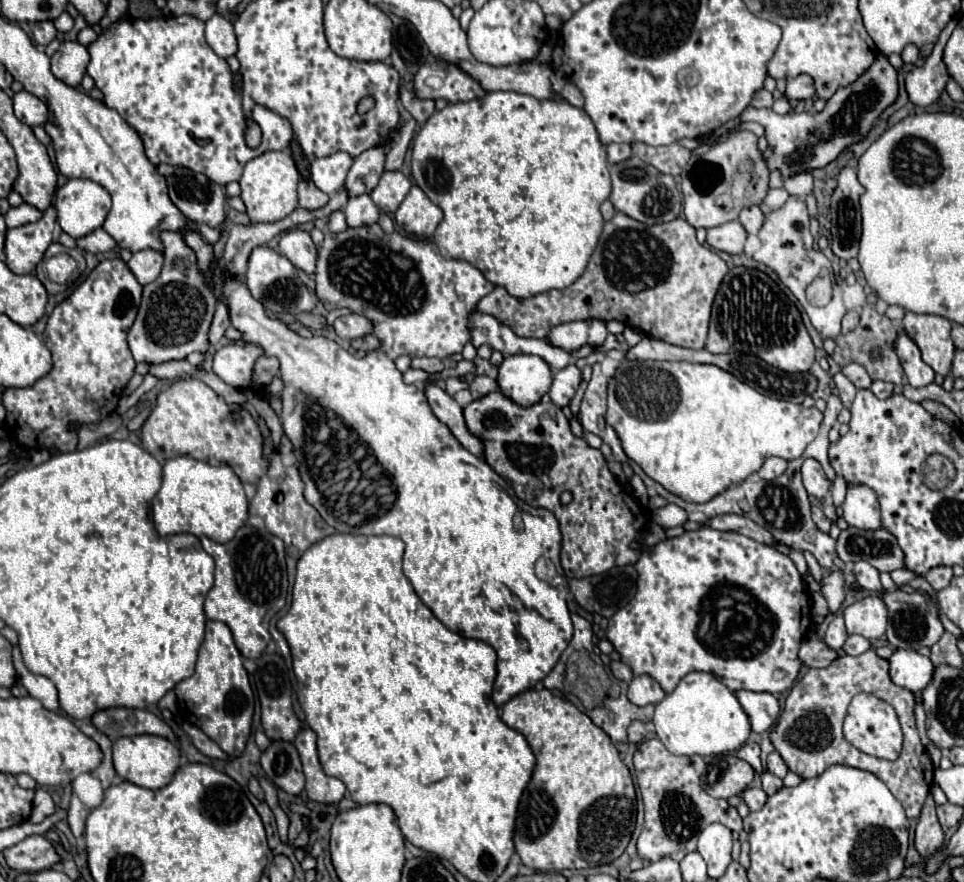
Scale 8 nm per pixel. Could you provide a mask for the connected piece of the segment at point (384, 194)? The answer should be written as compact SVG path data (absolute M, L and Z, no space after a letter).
M383 171L377 187L371 191L371 199L381 211L391 215L395 213L395 207L399 207L399 203L405 199L411 185L413 183L401 171Z

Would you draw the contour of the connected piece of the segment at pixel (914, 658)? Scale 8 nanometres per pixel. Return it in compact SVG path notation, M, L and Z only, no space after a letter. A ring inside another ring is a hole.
M897 649L891 659L891 679L895 685L905 687L909 691L919 691L927 687L927 683L933 679L933 663L929 657L917 653L917 651L907 651L907 649Z

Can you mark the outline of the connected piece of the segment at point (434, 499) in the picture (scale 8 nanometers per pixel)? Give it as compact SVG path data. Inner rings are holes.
M223 271L215 273L215 291L217 295L227 295L227 303L231 303L231 325L237 327L243 333L243 341L251 341L257 343L265 349L265 355L275 355L281 361L281 377L285 381L285 389L281 393L283 397L283 413L281 413L281 421L283 421L283 429L285 435L291 439L293 443L293 451L297 457L297 467L299 473L303 477L305 483L305 499L319 511L319 515L331 525L335 527L339 533L361 533L361 535L393 535L399 537L405 543L405 567L403 573L409 579L409 583L413 585L415 593L419 595L419 599L433 611L433 615L451 631L461 633L463 637L469 639L481 639L487 645L491 645L497 651L497 679L495 679L495 687L493 687L493 703L497 707L501 707L503 703L507 703L511 697L531 689L535 683L539 683L541 679L545 679L545 675L555 667L555 663L559 661L559 655L565 651L567 643L571 641L573 636L573 623L571 613L567 608L567 599L569 587L567 587L567 579L563 575L561 563L559 563L559 551L561 551L561 531L559 531L559 521L555 519L555 515L547 509L537 509L537 515L533 515L533 511L523 511L523 523L525 529L523 531L515 531L513 527L513 515L517 509L517 503L513 501L511 493L507 491L507 487L499 481L499 475L487 465L485 459L475 457L473 453L469 453L449 431L447 425L443 425L431 411L427 397L423 393L423 389L415 387L415 385L407 385L403 383L403 375L401 371L395 367L395 363L381 351L375 349L371 353L367 353L365 357L353 357L349 351L345 351L343 347L339 347L335 341L329 341L325 337L313 335L309 339L299 337L295 331L287 329L285 323L281 323L279 319L271 319L265 315L265 309L259 301L251 299L251 293L245 287L245 281L239 279L227 279L227 283L223 283ZM353 481L355 487L349 487L347 483ZM539 557L547 557L555 563L557 567L557 575L545 583L535 575L535 561Z

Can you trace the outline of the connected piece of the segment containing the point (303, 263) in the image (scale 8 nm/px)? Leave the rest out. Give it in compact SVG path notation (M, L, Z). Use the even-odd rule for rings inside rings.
M291 229L281 235L279 241L279 253L287 257L297 269L311 275L315 271L315 259L317 259L317 247L313 245L309 233L301 229Z

